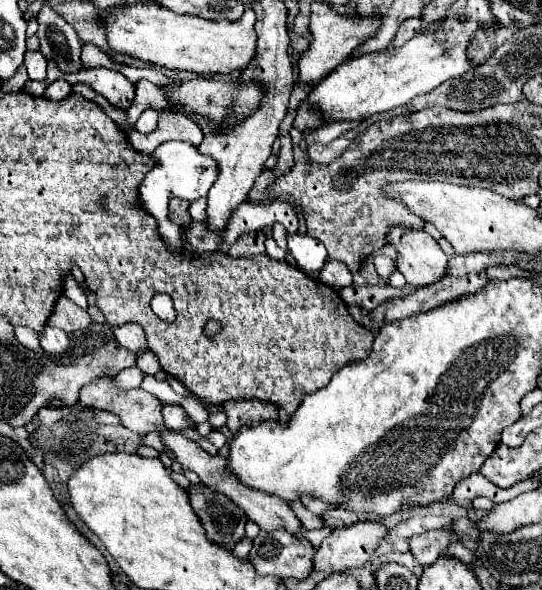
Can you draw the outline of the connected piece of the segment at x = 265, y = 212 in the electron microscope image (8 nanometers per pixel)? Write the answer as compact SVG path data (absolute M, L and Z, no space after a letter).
M244 202L244 204L240 204L234 210L230 224L222 234L222 242L218 246L218 252L228 254L228 250L234 246L234 242L240 234L242 236L252 234L276 222L284 224L288 232L296 232L298 218L296 218L294 206L288 202L264 202L264 204Z

